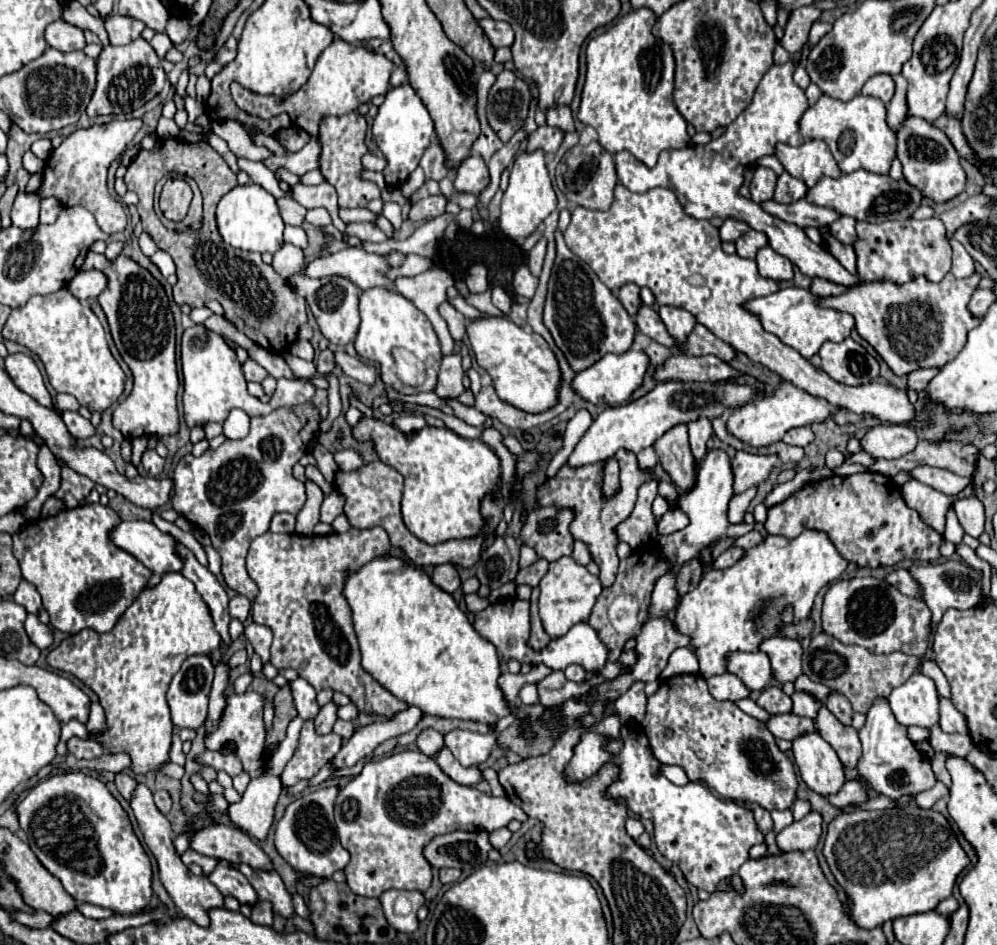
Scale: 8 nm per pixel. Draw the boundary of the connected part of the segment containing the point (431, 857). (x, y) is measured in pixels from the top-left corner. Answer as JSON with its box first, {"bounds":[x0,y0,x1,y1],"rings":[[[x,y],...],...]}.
{"bounds":[423,831,491,871],"rings":[[[453,831],[433,837],[423,847],[423,857],[435,869],[453,867],[461,871],[475,871],[487,863],[487,853],[491,845],[487,831],[465,833]]]}

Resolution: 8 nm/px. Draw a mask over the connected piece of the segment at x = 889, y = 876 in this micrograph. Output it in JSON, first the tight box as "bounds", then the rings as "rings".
{"bounds":[823,805,971,929],"rings":[[[917,805],[841,813],[827,829],[823,853],[843,891],[853,897],[853,919],[863,929],[873,929],[889,919],[933,911],[951,895],[959,873],[971,863],[947,819],[933,809],[921,809]]]}

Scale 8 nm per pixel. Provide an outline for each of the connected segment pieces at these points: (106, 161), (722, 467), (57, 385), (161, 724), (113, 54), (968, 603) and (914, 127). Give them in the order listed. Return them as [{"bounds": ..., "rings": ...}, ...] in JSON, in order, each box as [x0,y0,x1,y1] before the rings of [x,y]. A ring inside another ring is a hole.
[{"bounds":[35,119,141,235],"rings":[[[113,119],[107,125],[93,125],[89,129],[77,129],[47,159],[45,169],[43,169],[43,183],[35,193],[41,199],[55,197],[65,207],[81,205],[89,209],[95,215],[99,227],[107,235],[123,231],[127,225],[127,215],[121,203],[117,203],[107,191],[107,169],[127,149],[127,145],[133,141],[139,129],[141,129],[141,119],[125,119],[125,121]]]},{"bounds":[657,449,755,563],"rings":[[[709,449],[707,455],[699,463],[699,475],[697,485],[689,493],[679,493],[679,509],[689,517],[689,525],[683,531],[657,537],[657,543],[661,545],[661,551],[671,561],[683,563],[693,557],[699,557],[699,549],[713,545],[719,539],[727,537],[741,537],[749,533],[755,525],[731,525],[727,521],[727,505],[733,497],[733,471],[731,471],[731,459],[723,449]]]},{"bounds":[3,287,125,411],"rings":[[[65,287],[51,295],[33,295],[23,309],[13,309],[5,323],[3,337],[37,353],[45,365],[51,387],[57,393],[73,395],[79,405],[87,407],[89,411],[105,411],[123,393],[125,373],[107,347],[103,325],[95,313],[81,305],[79,299],[75,299]],[[71,347],[83,349],[83,353],[73,353]]]},{"bounds":[47,573,221,773],"rings":[[[165,573],[157,587],[143,589],[137,601],[125,611],[125,617],[121,617],[121,621],[117,621],[117,625],[109,633],[93,633],[93,629],[83,629],[81,633],[67,637],[57,649],[51,649],[47,663],[53,669],[75,675],[79,681],[91,687],[97,693],[101,707],[105,709],[109,725],[109,729],[103,735],[95,735],[93,739],[87,741],[77,737],[69,739],[67,741],[69,753],[75,755],[77,759],[95,759],[101,757],[103,753],[127,753],[133,761],[131,769],[135,773],[157,771],[169,759],[173,735],[173,723],[165,699],[167,687],[187,657],[209,655],[215,649],[219,649],[219,645],[221,637],[215,631],[207,603],[197,593],[195,585],[181,573]]]},{"bounds":[87,37,167,115],"rings":[[[139,37],[123,47],[103,47],[99,61],[97,61],[97,89],[87,105],[87,115],[125,115],[133,109],[143,107],[155,95],[159,95],[165,87],[167,75],[161,67],[161,59],[153,51],[153,47]]]},{"bounds":[909,561,981,629],"rings":[[[945,561],[945,563],[915,563],[909,569],[911,577],[917,581],[919,585],[919,593],[921,599],[929,605],[931,613],[933,613],[933,629],[937,627],[937,623],[941,621],[943,613],[947,609],[971,609],[977,607],[979,599],[981,599],[981,577],[977,575],[975,569],[971,569],[967,563],[963,561]]]},{"bounds":[897,117,965,201],"rings":[[[909,117],[903,127],[897,133],[897,157],[903,163],[903,175],[905,179],[915,185],[917,189],[925,189],[925,197],[933,199],[933,201],[949,201],[953,199],[957,193],[961,193],[965,189],[965,171],[959,163],[959,155],[953,149],[951,141],[945,137],[945,133],[941,133],[939,129],[933,129],[933,125],[929,125],[925,119],[921,117]]]}]

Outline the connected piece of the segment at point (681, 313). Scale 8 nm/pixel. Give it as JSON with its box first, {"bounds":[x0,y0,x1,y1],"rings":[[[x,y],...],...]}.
{"bounds":[659,305,695,343],"rings":[[[663,305],[659,309],[659,315],[663,319],[663,323],[667,325],[669,333],[677,339],[677,343],[685,341],[685,337],[693,331],[693,325],[695,325],[695,317],[681,309],[681,307],[671,307],[671,305]]]}

